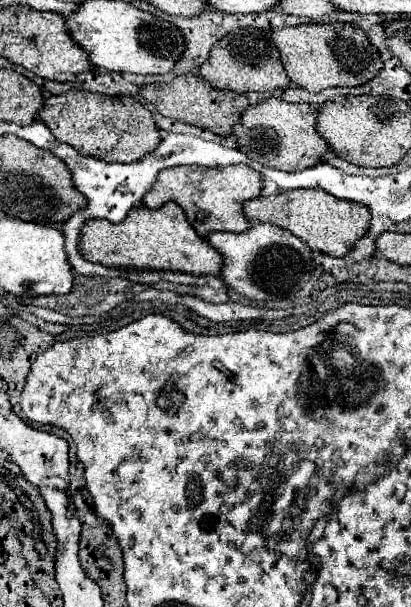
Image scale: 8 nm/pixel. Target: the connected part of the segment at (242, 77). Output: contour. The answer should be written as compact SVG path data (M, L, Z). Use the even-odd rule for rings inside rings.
M238 29L228 33L214 49L212 57L200 65L200 75L216 89L230 89L234 93L248 93L248 91L274 91L290 87L290 79L284 71L280 61L280 53L270 37L268 31L260 29Z

